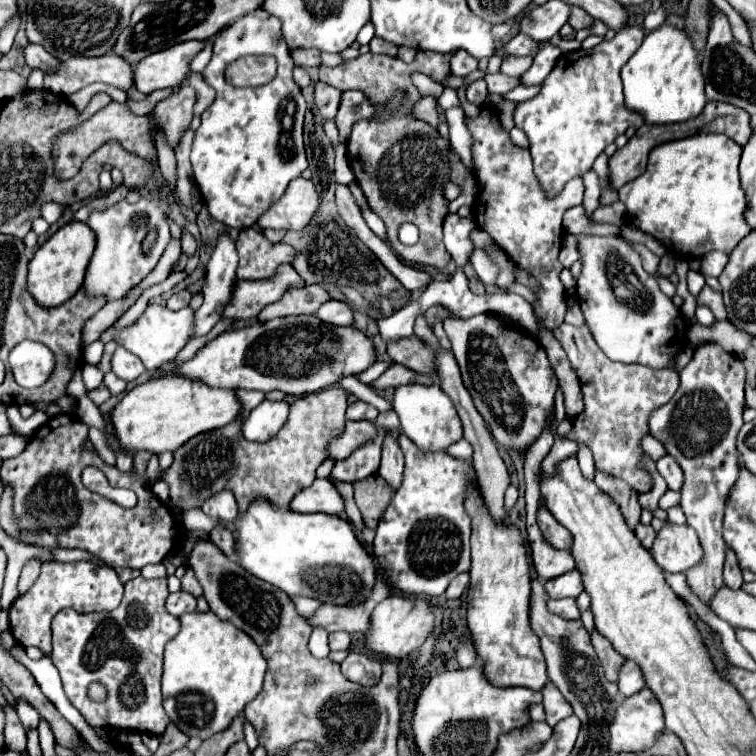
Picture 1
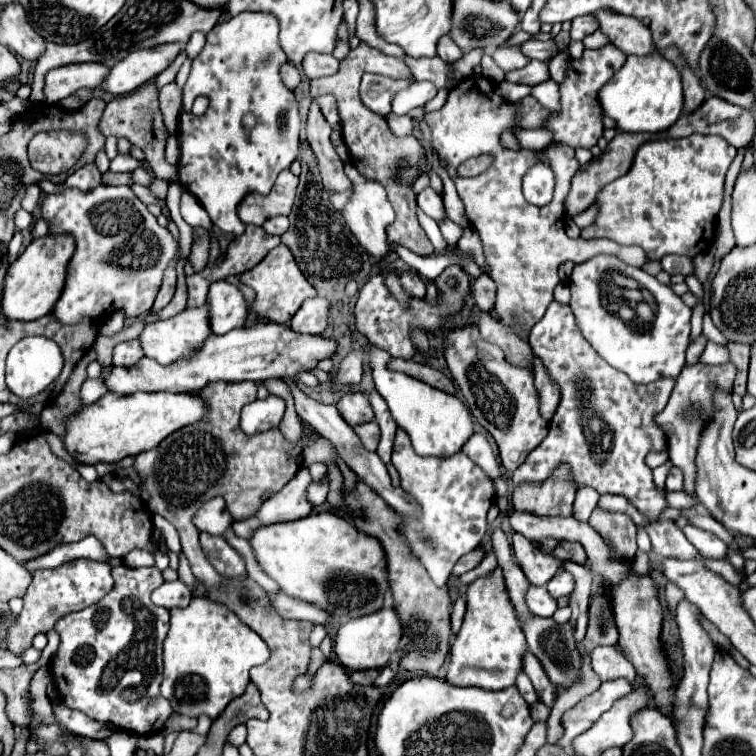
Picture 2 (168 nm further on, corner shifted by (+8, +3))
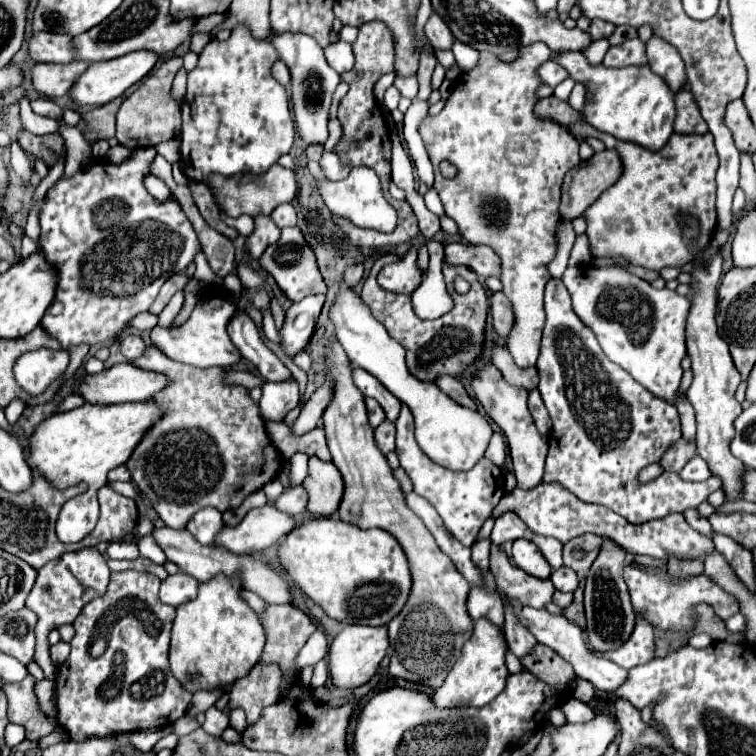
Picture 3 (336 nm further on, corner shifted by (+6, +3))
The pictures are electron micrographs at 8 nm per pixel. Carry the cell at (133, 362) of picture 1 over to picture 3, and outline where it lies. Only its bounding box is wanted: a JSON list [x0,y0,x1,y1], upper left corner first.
[121,335,145,361]

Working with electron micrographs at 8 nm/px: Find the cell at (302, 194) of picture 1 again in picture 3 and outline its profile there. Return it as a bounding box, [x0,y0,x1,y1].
[207,165,297,217]

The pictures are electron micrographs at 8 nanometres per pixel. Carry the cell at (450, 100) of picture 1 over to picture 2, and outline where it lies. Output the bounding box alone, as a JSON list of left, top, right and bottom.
[393,81,437,115]

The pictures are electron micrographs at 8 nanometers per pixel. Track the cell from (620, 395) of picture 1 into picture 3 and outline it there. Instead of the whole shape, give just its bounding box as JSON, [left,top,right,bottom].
[537,279,723,523]

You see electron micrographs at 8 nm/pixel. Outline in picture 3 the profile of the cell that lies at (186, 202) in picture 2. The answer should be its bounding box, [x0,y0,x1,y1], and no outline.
[151,297,241,369]

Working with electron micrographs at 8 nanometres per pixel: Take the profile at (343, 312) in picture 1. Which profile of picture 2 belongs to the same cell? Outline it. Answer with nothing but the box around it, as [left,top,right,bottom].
[291,297,331,335]

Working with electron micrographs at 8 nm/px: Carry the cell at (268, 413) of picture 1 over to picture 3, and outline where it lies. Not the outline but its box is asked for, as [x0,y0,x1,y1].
[259,379,299,421]

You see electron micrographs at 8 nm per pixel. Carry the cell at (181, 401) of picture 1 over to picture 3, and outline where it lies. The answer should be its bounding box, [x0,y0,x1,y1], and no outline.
[27,401,159,491]

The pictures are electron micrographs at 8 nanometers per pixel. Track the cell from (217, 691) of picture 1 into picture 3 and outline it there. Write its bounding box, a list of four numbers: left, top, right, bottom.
[171,573,265,693]

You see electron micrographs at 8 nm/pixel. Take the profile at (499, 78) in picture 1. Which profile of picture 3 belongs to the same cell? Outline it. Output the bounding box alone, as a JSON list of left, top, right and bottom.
[539,61,569,87]

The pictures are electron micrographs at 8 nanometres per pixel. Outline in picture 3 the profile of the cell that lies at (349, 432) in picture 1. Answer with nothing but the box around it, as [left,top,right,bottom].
[375,421,395,455]

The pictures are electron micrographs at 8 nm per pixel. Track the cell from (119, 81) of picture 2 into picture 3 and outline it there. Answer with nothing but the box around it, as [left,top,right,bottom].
[69,51,157,107]

